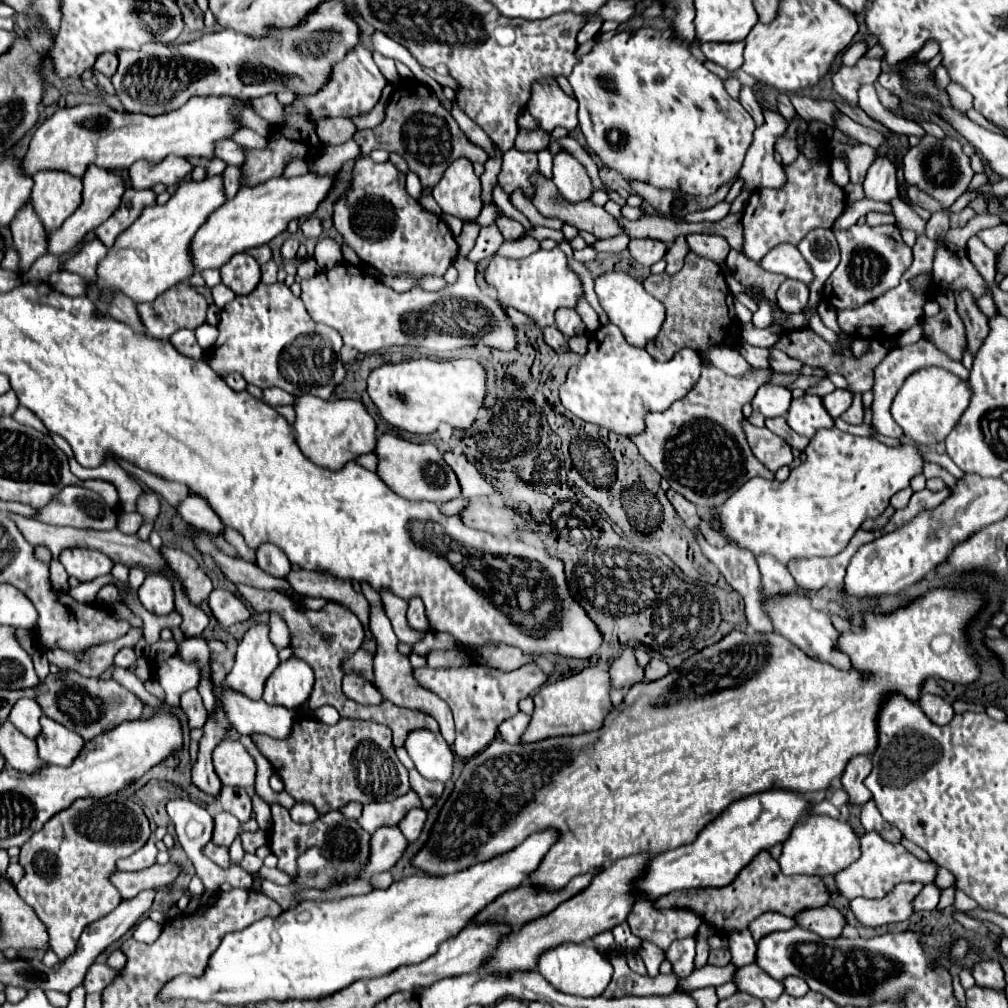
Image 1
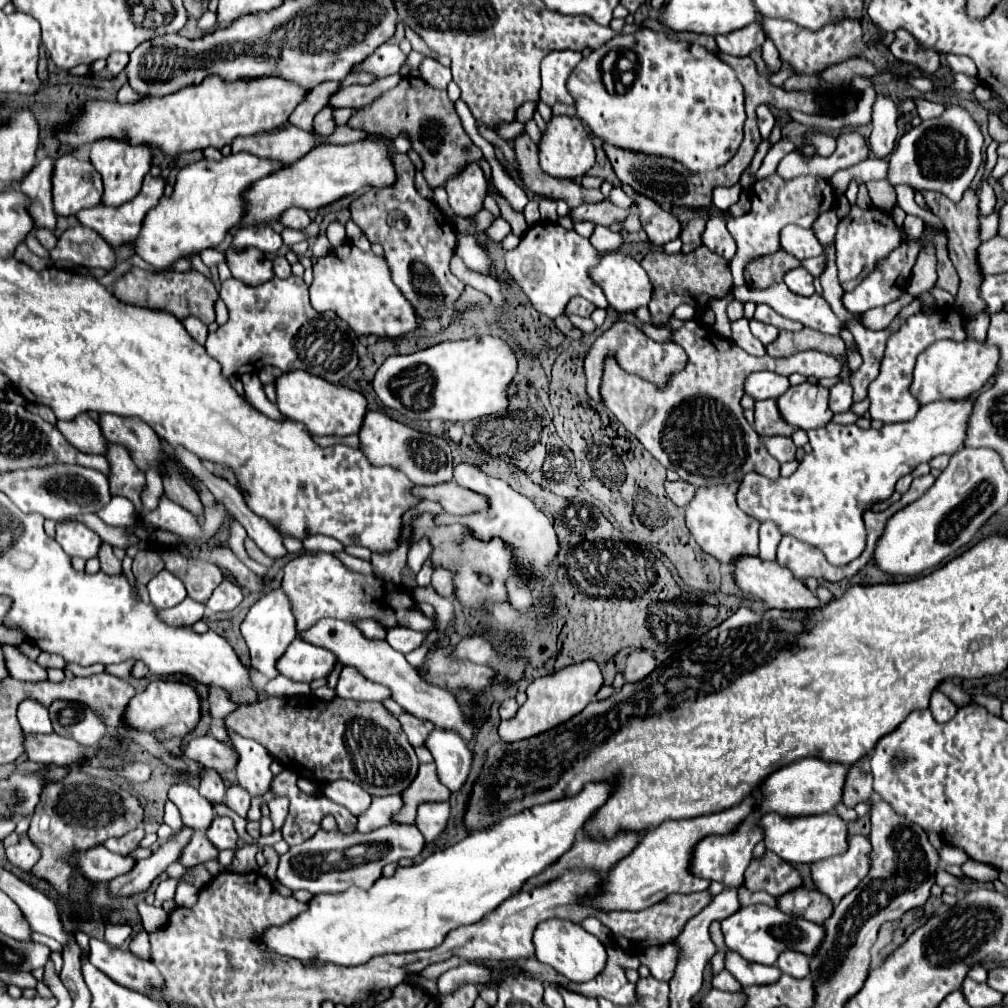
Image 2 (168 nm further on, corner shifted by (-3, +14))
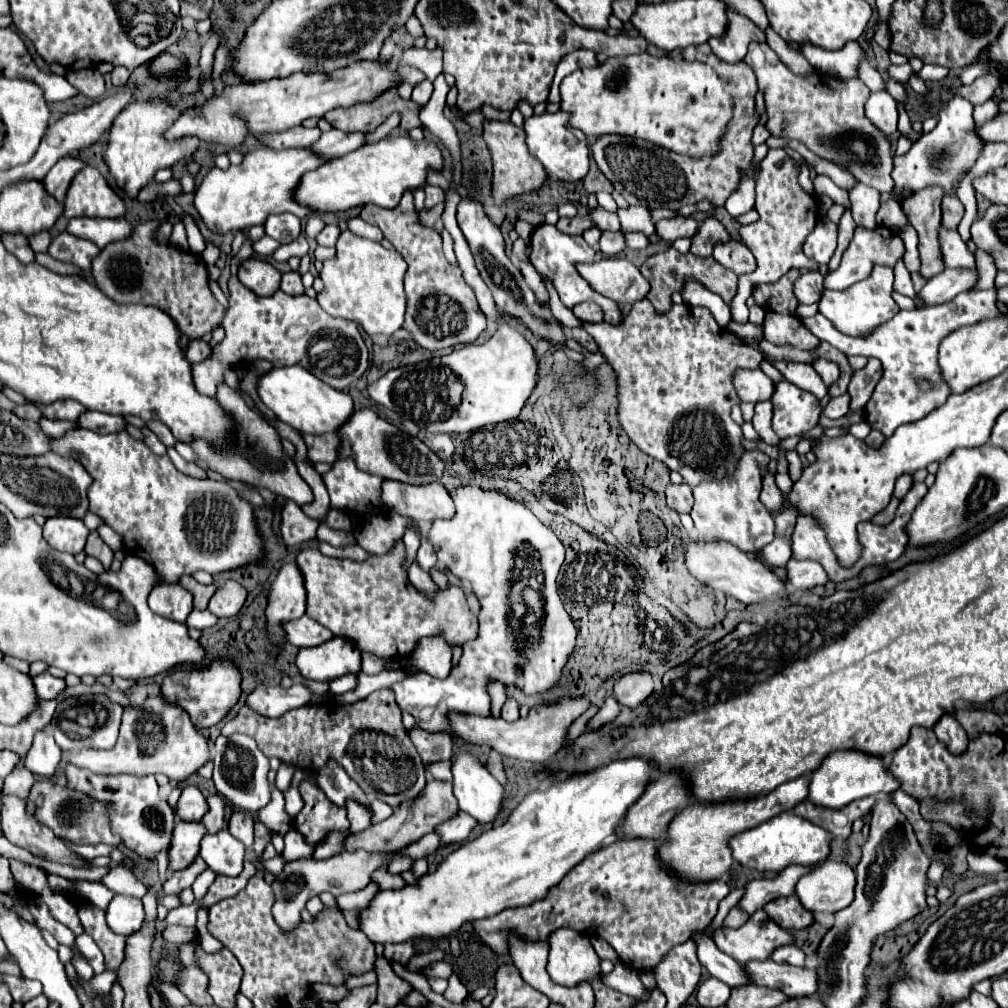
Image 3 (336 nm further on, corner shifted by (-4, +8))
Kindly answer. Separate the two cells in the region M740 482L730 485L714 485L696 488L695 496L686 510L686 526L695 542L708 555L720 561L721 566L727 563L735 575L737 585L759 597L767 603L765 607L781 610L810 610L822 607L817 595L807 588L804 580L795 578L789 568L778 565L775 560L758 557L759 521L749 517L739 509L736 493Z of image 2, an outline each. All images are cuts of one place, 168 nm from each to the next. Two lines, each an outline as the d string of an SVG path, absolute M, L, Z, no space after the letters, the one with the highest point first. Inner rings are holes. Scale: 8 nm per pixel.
M740 482L730 485L714 485L696 488L695 496L686 510L686 526L695 542L708 555L720 561L721 566L727 563L730 568L740 557L755 557L760 554L758 529L759 521L749 517L739 509L736 493Z
M740 557L734 566L730 567L735 575L737 585L747 591L753 593L755 597L759 597L761 601L767 603L765 607L781 609L781 610L810 610L822 607L821 601L817 595L807 588L804 580L795 578L789 568L778 565L775 560L755 557Z

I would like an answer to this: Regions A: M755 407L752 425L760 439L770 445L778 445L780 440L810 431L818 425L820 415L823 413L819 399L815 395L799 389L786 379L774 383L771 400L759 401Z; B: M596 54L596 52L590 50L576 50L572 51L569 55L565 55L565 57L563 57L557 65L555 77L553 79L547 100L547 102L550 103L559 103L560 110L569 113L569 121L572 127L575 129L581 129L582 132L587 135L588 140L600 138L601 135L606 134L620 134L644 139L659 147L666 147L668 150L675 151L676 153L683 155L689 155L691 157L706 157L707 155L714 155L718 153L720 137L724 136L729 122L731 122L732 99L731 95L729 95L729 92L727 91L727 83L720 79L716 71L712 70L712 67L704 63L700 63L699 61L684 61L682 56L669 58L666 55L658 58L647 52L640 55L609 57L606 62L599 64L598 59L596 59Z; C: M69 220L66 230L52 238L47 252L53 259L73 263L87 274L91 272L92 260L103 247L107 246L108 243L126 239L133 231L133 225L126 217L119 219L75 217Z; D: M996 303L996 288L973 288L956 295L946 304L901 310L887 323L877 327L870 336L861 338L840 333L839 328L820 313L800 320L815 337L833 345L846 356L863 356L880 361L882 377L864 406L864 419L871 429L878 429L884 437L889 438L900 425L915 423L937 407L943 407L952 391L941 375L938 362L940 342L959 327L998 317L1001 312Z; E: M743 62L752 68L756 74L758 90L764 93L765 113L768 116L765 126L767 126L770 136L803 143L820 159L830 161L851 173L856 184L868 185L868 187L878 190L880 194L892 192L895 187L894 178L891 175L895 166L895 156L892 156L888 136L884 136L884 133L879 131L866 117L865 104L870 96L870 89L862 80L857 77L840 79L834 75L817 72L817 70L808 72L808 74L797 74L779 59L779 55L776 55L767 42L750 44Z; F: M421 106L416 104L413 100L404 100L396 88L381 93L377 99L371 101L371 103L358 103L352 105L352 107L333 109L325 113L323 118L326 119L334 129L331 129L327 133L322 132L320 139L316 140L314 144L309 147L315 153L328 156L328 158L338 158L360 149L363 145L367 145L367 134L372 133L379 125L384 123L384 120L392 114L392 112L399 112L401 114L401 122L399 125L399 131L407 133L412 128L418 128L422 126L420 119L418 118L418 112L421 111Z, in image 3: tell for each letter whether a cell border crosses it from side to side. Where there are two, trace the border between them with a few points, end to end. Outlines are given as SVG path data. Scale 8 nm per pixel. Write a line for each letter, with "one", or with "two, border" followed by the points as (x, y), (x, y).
A: two, border (771, 400), (771, 429), (780, 439)
B: two, border (599, 64), (592, 67), (581, 67), (568, 74), (558, 87), (559, 102)
C: two, border (65, 231), (91, 240), (100, 249)
D: one
E: one
F: two, border (334, 128), (344, 131), (360, 130), (367, 133)

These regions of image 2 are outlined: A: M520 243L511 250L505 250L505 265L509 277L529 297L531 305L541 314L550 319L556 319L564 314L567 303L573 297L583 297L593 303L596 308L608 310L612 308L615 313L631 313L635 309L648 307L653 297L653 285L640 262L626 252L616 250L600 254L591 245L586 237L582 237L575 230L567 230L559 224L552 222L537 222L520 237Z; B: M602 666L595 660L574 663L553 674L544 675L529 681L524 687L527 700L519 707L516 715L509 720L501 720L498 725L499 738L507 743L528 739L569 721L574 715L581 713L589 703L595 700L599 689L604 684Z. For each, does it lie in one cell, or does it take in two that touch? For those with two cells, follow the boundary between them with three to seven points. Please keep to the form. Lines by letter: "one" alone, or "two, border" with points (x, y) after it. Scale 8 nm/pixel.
A: two, border (601, 255), (598, 262), (588, 271), (589, 275), (602, 288), (604, 297), (610, 307)
B: one

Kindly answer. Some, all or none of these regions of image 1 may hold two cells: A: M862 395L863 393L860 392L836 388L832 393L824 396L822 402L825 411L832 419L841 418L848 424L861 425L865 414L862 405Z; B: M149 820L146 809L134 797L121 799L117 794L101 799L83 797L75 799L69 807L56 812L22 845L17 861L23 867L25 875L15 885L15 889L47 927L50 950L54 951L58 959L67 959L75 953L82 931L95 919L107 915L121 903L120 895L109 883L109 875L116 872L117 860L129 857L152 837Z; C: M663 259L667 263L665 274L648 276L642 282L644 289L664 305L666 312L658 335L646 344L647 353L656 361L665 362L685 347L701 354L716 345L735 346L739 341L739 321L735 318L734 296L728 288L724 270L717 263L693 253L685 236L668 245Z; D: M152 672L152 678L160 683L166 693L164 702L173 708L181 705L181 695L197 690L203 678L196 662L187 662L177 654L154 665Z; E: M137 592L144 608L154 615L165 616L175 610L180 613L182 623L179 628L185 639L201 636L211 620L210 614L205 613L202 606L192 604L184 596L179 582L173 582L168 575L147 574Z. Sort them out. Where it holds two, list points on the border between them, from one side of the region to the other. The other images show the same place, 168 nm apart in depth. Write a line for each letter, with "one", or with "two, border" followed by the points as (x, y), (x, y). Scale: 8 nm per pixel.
A: two, border (853, 392), (851, 402), (840, 415), (841, 417)
B: one
C: two, border (690, 251), (684, 258), (680, 270), (675, 273), (665, 274)
D: one
E: two, border (173, 582), (174, 596), (175, 609)

